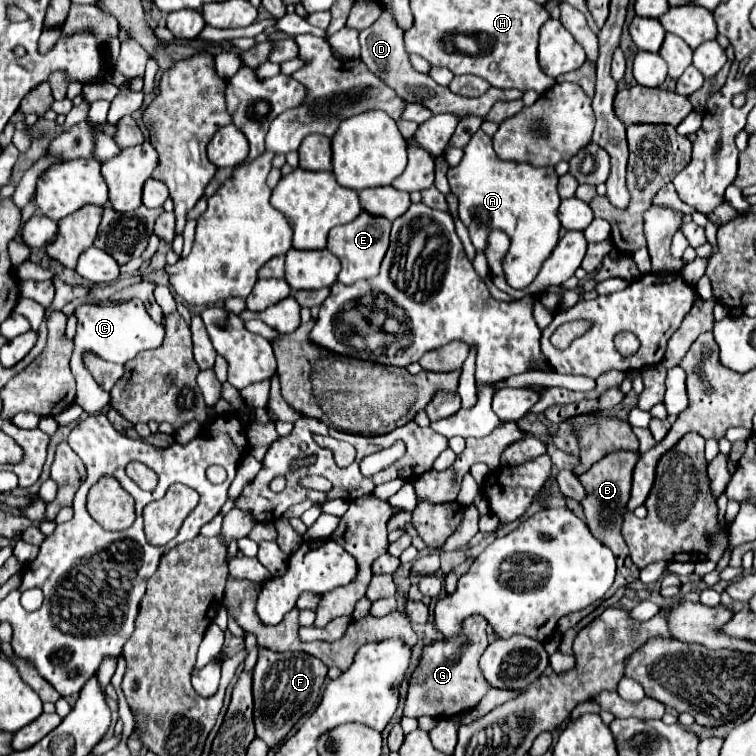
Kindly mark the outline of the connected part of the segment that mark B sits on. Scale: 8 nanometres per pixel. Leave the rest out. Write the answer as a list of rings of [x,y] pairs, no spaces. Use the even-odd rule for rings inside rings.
[[[629,451],[611,453],[579,477],[581,485],[587,491],[587,497],[581,501],[581,507],[583,507],[585,519],[587,519],[587,527],[589,527],[591,535],[597,537],[603,545],[607,545],[617,559],[617,577],[615,577],[615,583],[605,597],[611,597],[619,587],[625,587],[625,585],[639,579],[639,567],[631,561],[627,543],[621,535],[623,515],[627,511],[627,501],[629,501],[629,491],[631,491],[631,475],[633,475],[633,467],[635,467],[637,457],[639,457],[637,453],[629,453]],[[603,463],[605,463],[605,467],[603,467]]]

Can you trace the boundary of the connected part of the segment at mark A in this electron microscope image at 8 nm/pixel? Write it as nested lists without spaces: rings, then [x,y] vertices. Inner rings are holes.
[[[481,129],[463,151],[465,155],[459,165],[447,171],[451,193],[459,201],[459,219],[471,231],[475,249],[483,253],[491,229],[501,229],[509,235],[511,247],[503,260],[505,281],[513,289],[525,289],[533,283],[559,239],[561,223],[557,209],[561,199],[557,195],[557,173],[553,167],[533,167],[529,163],[499,159],[493,151],[491,137]]]

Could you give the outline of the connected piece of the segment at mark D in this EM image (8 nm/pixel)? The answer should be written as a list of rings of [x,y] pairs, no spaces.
[[[383,5],[383,13],[379,15],[379,19],[361,31],[359,35],[361,41],[361,61],[367,65],[367,69],[371,69],[371,73],[375,73],[385,85],[389,85],[403,101],[407,103],[421,103],[425,105],[431,113],[443,113],[443,111],[455,111],[459,117],[473,113],[477,117],[485,117],[491,109],[493,103],[497,101],[511,101],[511,99],[521,99],[523,93],[517,89],[497,89],[491,87],[485,95],[477,97],[477,99],[467,99],[461,97],[457,93],[453,93],[449,87],[441,87],[437,85],[429,75],[417,73],[407,57],[407,51],[403,47],[403,29],[399,29],[393,13]]]

